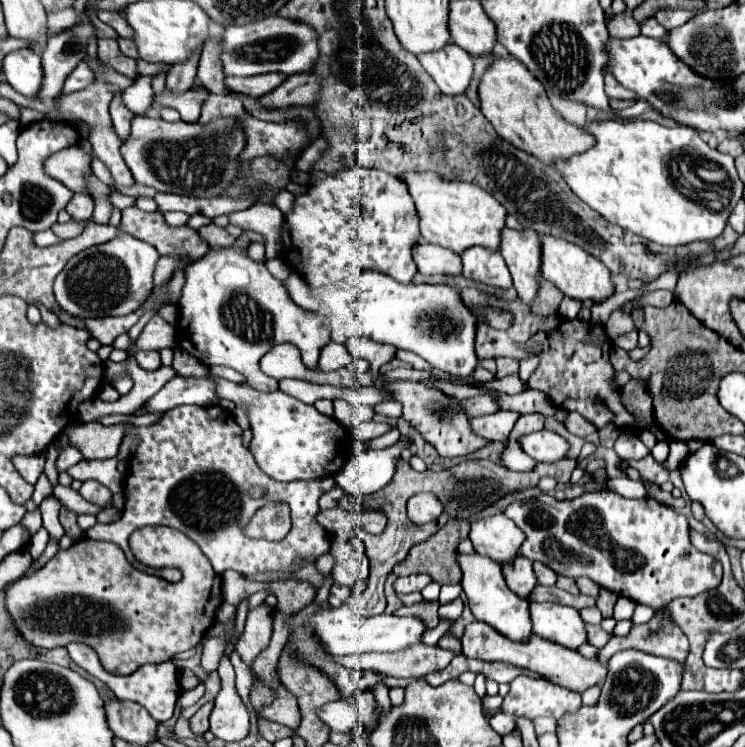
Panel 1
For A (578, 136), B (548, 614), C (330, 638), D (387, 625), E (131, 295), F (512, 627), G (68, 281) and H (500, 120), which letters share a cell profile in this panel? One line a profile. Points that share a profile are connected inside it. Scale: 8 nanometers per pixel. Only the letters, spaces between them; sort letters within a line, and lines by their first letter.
A H
B
C D
E G
F

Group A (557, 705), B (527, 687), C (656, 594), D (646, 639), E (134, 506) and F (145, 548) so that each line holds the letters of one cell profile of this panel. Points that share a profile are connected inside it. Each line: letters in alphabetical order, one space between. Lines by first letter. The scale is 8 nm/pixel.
A B
C
D
E
F

